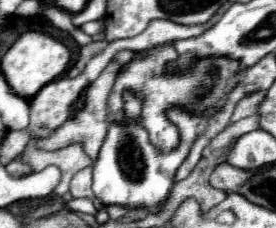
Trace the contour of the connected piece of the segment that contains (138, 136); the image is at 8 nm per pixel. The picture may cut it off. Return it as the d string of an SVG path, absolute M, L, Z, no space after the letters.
M170 110L168 118L178 126L180 130L180 146L174 152L160 154L156 148L148 142L148 134L140 126L110 126L108 136L102 144L100 156L94 162L94 184L92 192L104 206L126 206L130 210L146 210L154 212L162 208L162 204L170 198L170 192L174 188L174 176L184 158L188 156L194 140L198 138L202 116L188 114L184 110Z

